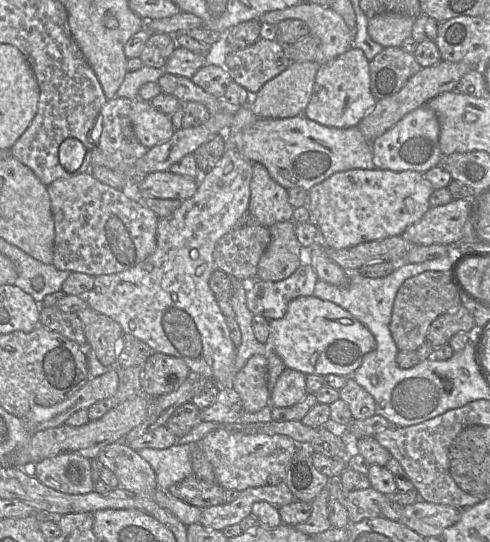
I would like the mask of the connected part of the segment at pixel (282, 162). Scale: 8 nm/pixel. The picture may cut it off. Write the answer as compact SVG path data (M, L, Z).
M300 114L289 118L259 118L253 125L234 136L234 144L239 153L251 162L259 162L268 170L271 178L285 189L302 187L308 191L332 174L349 169L375 169L372 142L369 142L360 129L334 128L322 125Z

